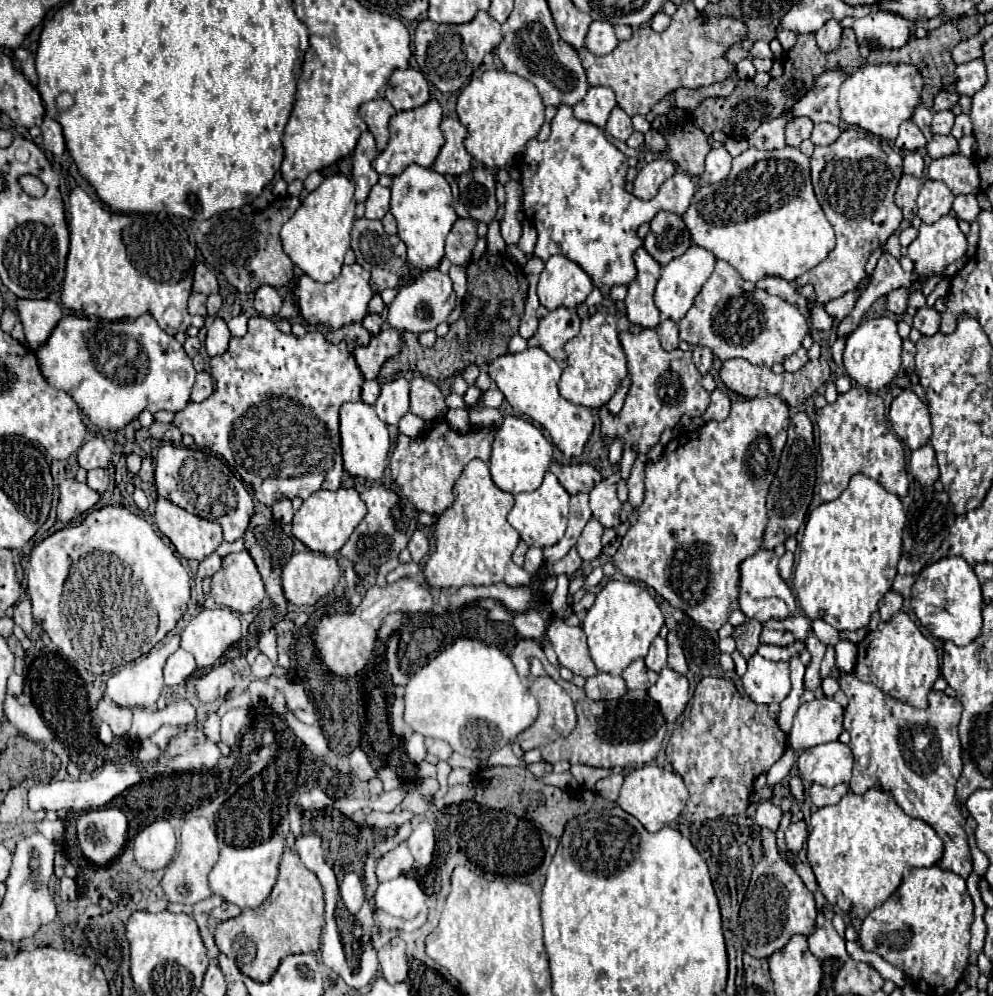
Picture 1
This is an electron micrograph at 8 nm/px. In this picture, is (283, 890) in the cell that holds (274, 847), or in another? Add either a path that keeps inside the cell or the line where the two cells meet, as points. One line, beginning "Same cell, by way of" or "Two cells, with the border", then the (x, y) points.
Two cells, with the border (243, 910), (257, 909), (268, 899), (273, 886), (276, 884), (280, 861), (283, 856)

